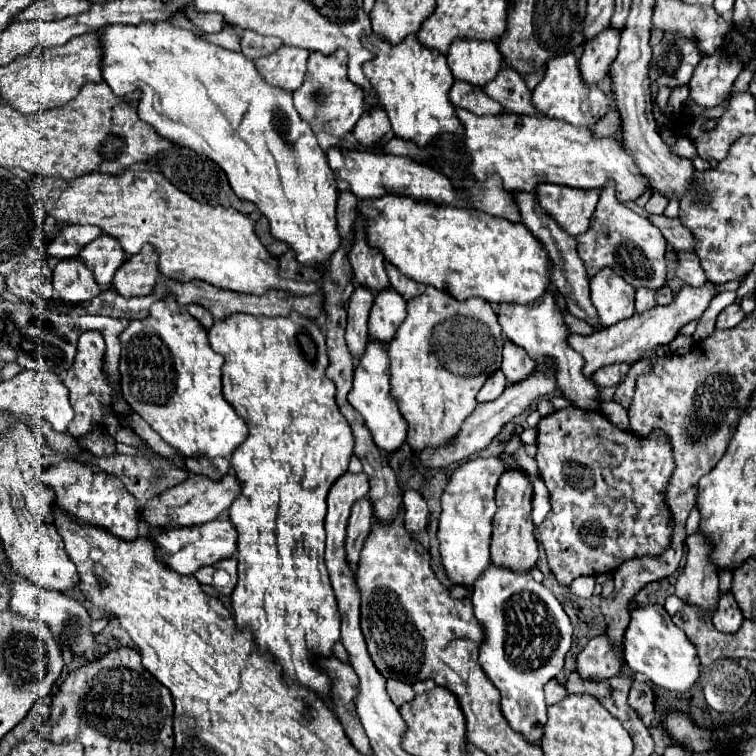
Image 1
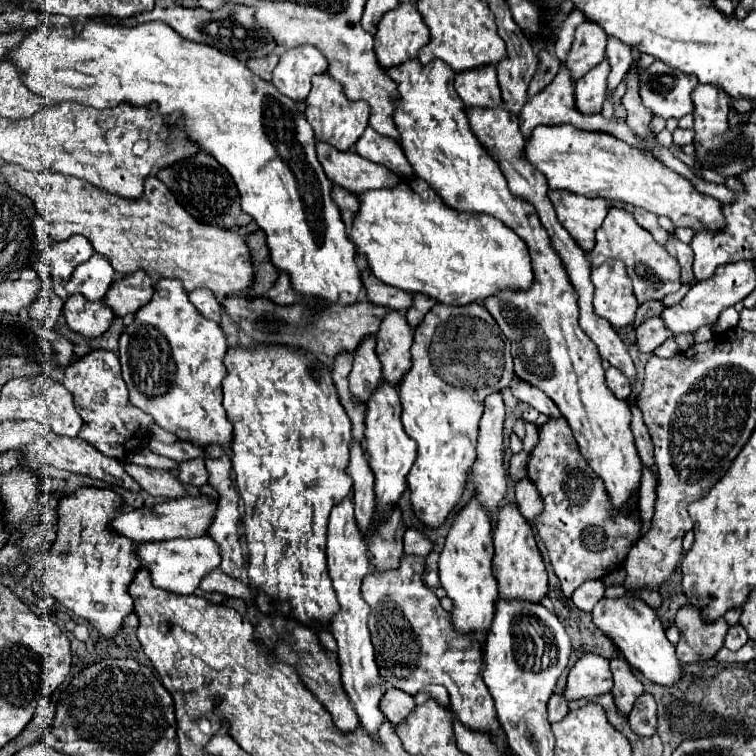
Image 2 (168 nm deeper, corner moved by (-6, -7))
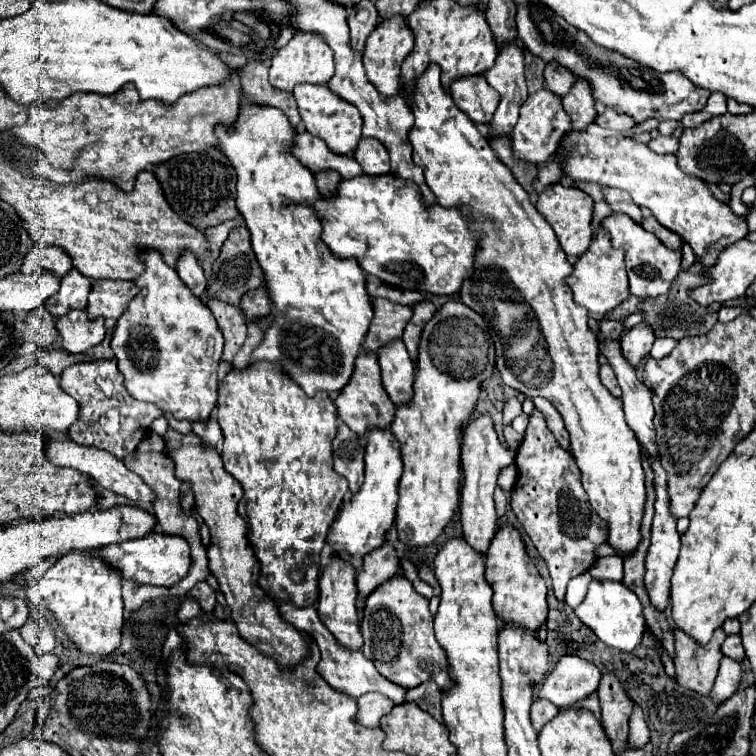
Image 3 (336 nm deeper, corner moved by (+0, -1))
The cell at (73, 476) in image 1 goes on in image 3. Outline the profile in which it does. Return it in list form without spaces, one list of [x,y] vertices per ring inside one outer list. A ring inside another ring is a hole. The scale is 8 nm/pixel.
[[[68,553],[62,555],[46,573],[42,579],[38,579],[34,585],[28,587],[28,601],[46,611],[50,609],[54,617],[64,625],[66,633],[72,637],[72,641],[78,645],[78,649],[86,653],[100,653],[108,655],[120,645],[120,635],[124,627],[124,599],[122,599],[122,577],[120,571],[116,571],[110,563],[104,563],[94,553]]]

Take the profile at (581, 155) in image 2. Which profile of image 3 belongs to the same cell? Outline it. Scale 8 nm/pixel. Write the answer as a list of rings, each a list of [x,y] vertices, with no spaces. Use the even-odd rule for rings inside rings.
[[[590,123],[586,131],[568,131],[554,159],[564,163],[564,179],[572,183],[590,181],[600,187],[628,191],[638,207],[650,209],[664,227],[678,233],[694,249],[696,261],[702,263],[702,267],[714,265],[724,247],[744,239],[748,233],[746,217],[734,215],[698,177],[684,175],[674,155],[654,153],[648,145],[596,123]]]

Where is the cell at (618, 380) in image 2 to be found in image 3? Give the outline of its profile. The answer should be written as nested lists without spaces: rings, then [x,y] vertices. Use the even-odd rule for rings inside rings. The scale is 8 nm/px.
[[[604,363],[604,365],[600,367],[600,379],[602,379],[602,385],[604,385],[614,397],[620,397],[620,387],[618,387],[618,383],[616,383],[616,375],[614,375],[614,371],[612,371],[612,367],[610,367],[608,363]]]

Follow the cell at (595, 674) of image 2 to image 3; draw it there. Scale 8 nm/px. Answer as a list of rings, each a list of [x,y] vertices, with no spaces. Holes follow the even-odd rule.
[[[564,655],[556,663],[554,671],[546,677],[538,697],[552,701],[558,709],[588,697],[600,685],[602,671],[578,655]]]

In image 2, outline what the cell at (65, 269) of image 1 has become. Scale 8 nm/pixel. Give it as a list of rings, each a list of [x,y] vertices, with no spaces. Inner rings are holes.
[[[70,297],[64,303],[64,319],[74,333],[84,335],[86,339],[96,339],[108,331],[114,313],[102,301],[90,303],[84,297]]]

